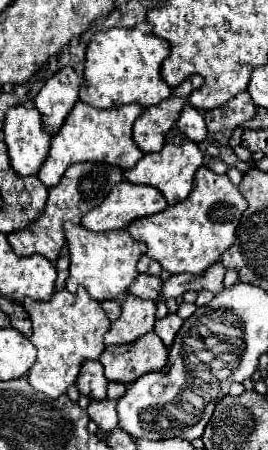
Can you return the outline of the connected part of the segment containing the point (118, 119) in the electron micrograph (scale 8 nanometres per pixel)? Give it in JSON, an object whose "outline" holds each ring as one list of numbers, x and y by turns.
{"outline":[[78,101,68,113,60,131,52,137,50,153,40,165,38,179,50,189,60,183,64,171,70,165,82,163,82,161,110,163,120,169,132,169,132,165,136,165,136,161,140,161,140,157,144,155,134,145,134,139,132,139,132,125,140,117,140,113,142,113,142,107,136,103,122,105,116,109,96,109,84,101]]}

